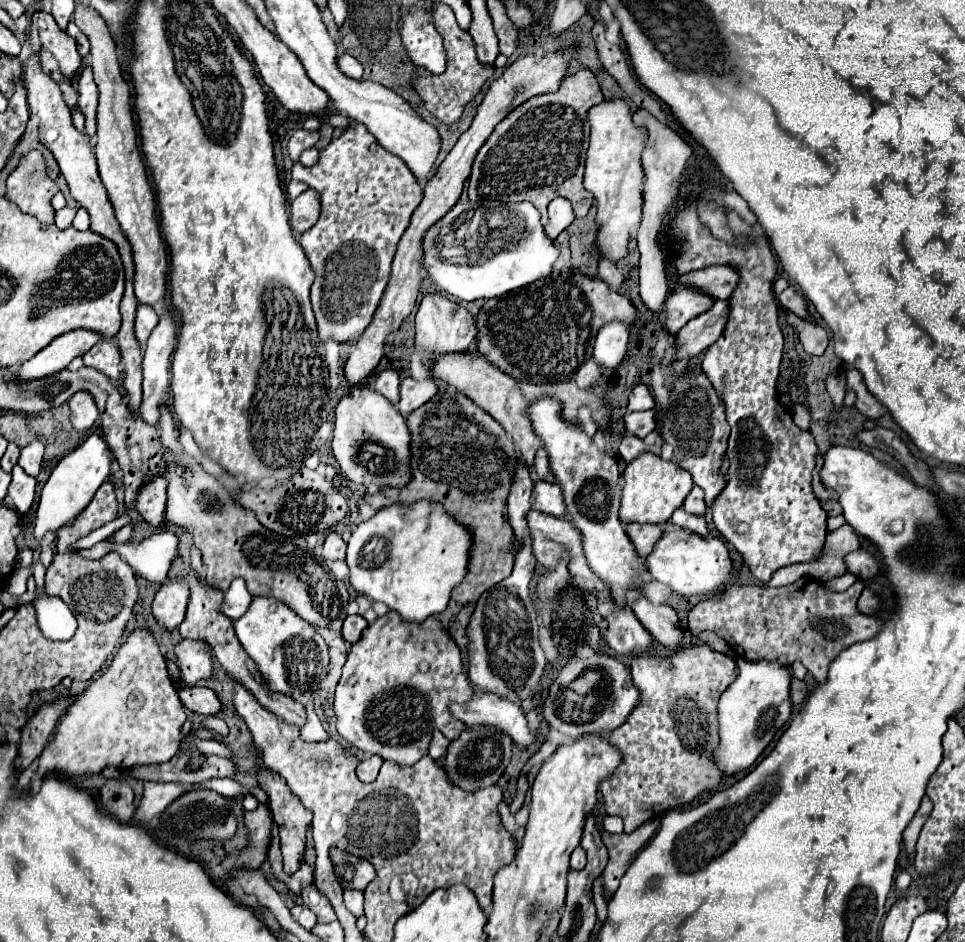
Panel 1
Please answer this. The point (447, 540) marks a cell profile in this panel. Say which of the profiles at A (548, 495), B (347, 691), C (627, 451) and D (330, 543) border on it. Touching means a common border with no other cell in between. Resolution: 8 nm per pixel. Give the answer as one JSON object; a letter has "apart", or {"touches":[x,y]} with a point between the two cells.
{"A":"apart","B":{"touches":[409,620]},"C":"apart","D":{"touches":[346,550]}}

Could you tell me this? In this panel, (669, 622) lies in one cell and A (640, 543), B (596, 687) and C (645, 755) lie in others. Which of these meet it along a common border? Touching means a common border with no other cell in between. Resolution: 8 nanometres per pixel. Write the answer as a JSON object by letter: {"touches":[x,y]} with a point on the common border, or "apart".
{"A":"apart","B":"apart","C":{"touches":[670,649]}}

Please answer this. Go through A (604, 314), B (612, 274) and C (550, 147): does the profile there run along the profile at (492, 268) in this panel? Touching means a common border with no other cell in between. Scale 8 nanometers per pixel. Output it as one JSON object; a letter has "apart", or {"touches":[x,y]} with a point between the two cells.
{"A":{"touches":[520,287]},"B":"apart","C":{"touches":[511,202]}}

